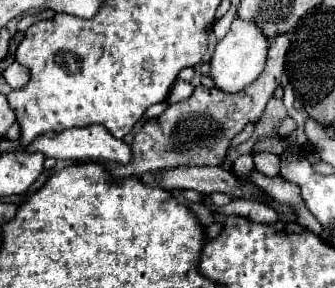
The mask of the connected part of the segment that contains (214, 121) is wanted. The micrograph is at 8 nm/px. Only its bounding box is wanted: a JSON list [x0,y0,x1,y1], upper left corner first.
[105,34,289,178]

